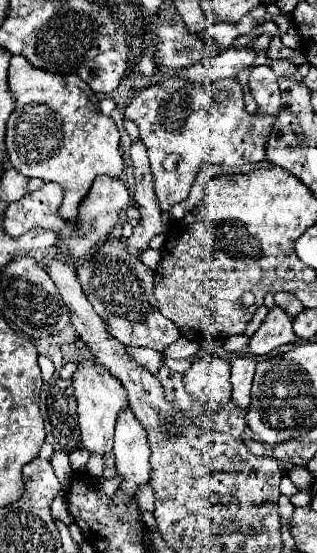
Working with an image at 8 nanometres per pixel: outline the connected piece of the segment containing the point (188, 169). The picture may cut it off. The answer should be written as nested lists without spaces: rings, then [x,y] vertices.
[[[170,76],[150,84],[130,100],[124,118],[138,126],[140,140],[148,148],[154,190],[162,212],[170,212],[174,204],[186,200],[206,164],[220,164],[234,170],[236,166],[264,160],[270,130],[264,130],[264,122],[248,116],[242,96],[244,92],[236,78],[196,84],[180,76]]]

